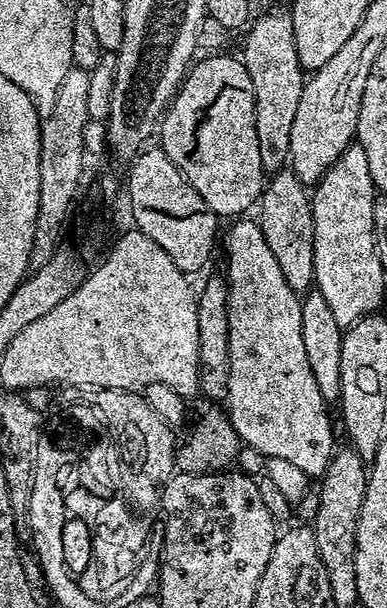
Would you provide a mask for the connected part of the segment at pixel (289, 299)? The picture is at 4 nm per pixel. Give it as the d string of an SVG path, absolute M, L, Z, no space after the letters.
M243 217L227 231L227 271L229 284L229 353L231 354L231 394L229 414L233 429L246 446L271 458L281 458L297 465L310 477L322 477L336 450L335 431L331 428L329 405L317 389L309 357L305 357L305 341L301 337L300 296L289 289L288 282L277 266L258 222Z

